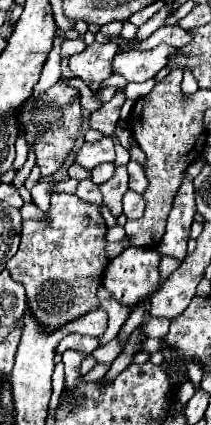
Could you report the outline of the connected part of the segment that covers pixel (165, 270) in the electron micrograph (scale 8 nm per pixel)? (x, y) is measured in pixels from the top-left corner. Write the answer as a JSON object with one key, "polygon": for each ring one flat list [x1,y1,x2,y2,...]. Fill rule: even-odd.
{"polygon":[[164,256,159,265,162,282,164,282,171,275,171,273,173,273,180,266,180,264,181,262,179,260,171,258,169,256],[165,259,169,260,170,263,168,263,168,265,166,264]]}

